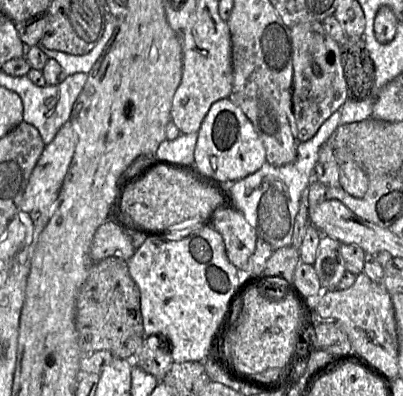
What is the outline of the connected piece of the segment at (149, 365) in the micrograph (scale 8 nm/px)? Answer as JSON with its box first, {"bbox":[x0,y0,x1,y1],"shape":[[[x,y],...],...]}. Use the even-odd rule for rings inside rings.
{"bbox":[133,336,173,379],"shape":[[[145,336],[141,346],[133,355],[133,365],[138,365],[145,372],[163,379],[173,364],[168,343],[159,344],[157,336]]]}

